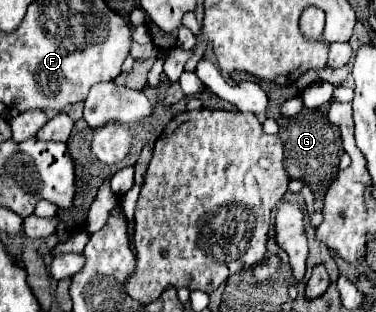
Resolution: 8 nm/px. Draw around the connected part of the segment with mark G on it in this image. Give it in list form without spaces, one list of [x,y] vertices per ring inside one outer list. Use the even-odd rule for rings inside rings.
[[[237,74],[237,80],[255,80],[259,82],[259,86],[267,92],[269,96],[269,104],[267,104],[267,116],[275,118],[279,124],[279,138],[283,140],[283,148],[285,148],[285,172],[291,180],[303,180],[315,196],[315,212],[321,212],[323,208],[323,196],[325,190],[329,188],[331,180],[335,178],[337,170],[339,170],[339,158],[343,154],[343,146],[341,146],[341,138],[339,134],[335,134],[333,126],[329,124],[329,120],[325,118],[325,114],[321,110],[309,110],[303,108],[295,118],[283,118],[281,116],[281,104],[291,98],[297,96],[297,90],[293,90],[293,84],[289,86],[277,86],[265,80],[259,80],[251,74]]]

